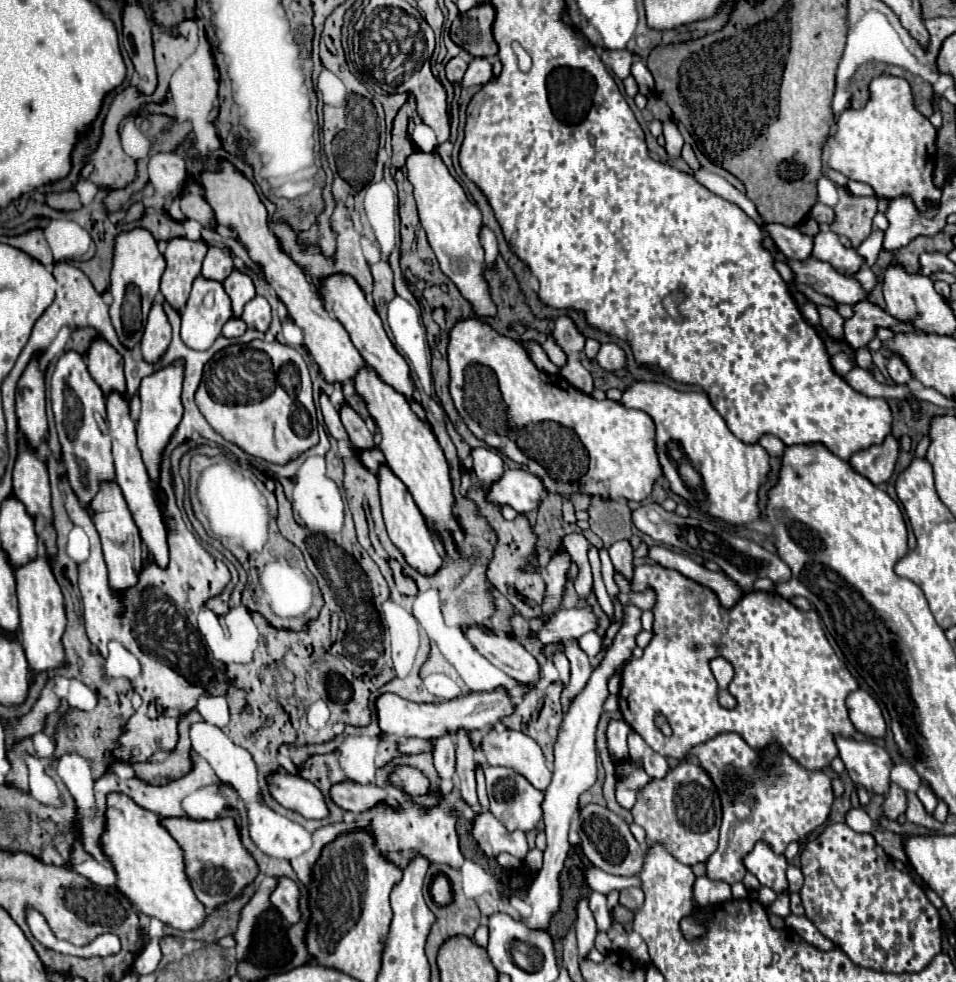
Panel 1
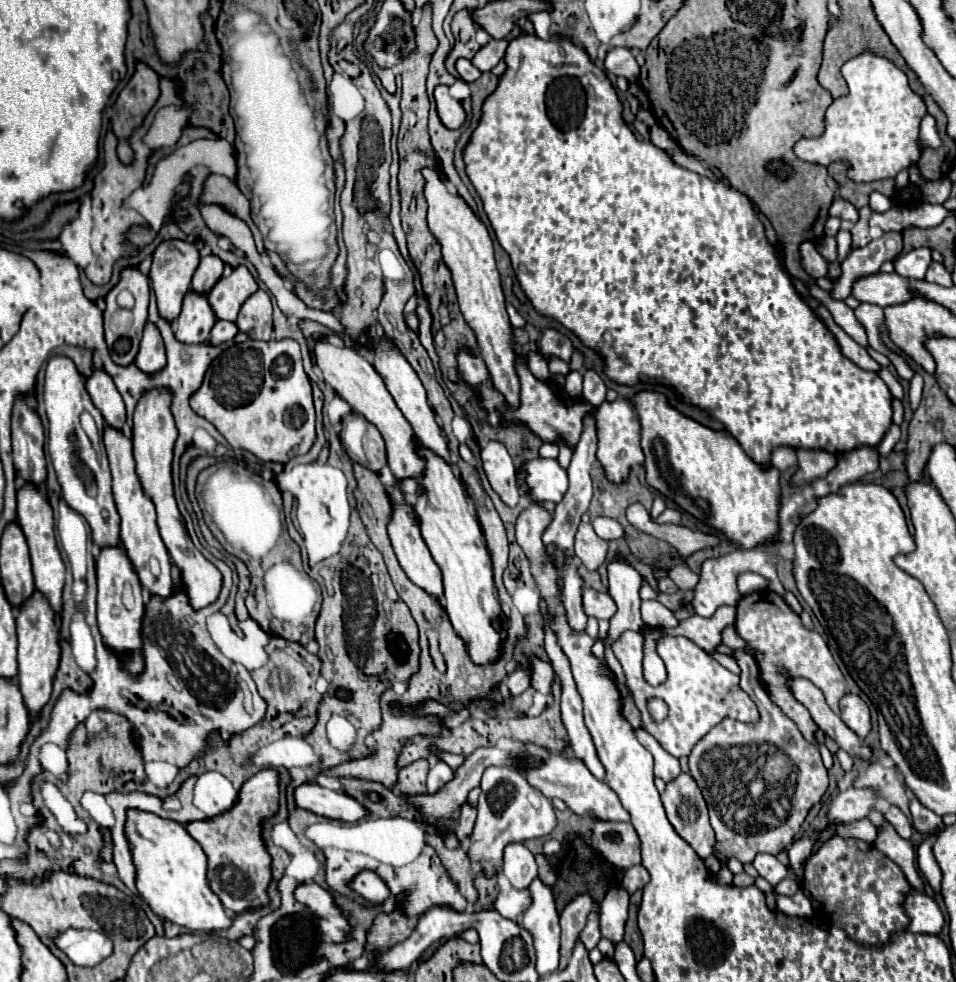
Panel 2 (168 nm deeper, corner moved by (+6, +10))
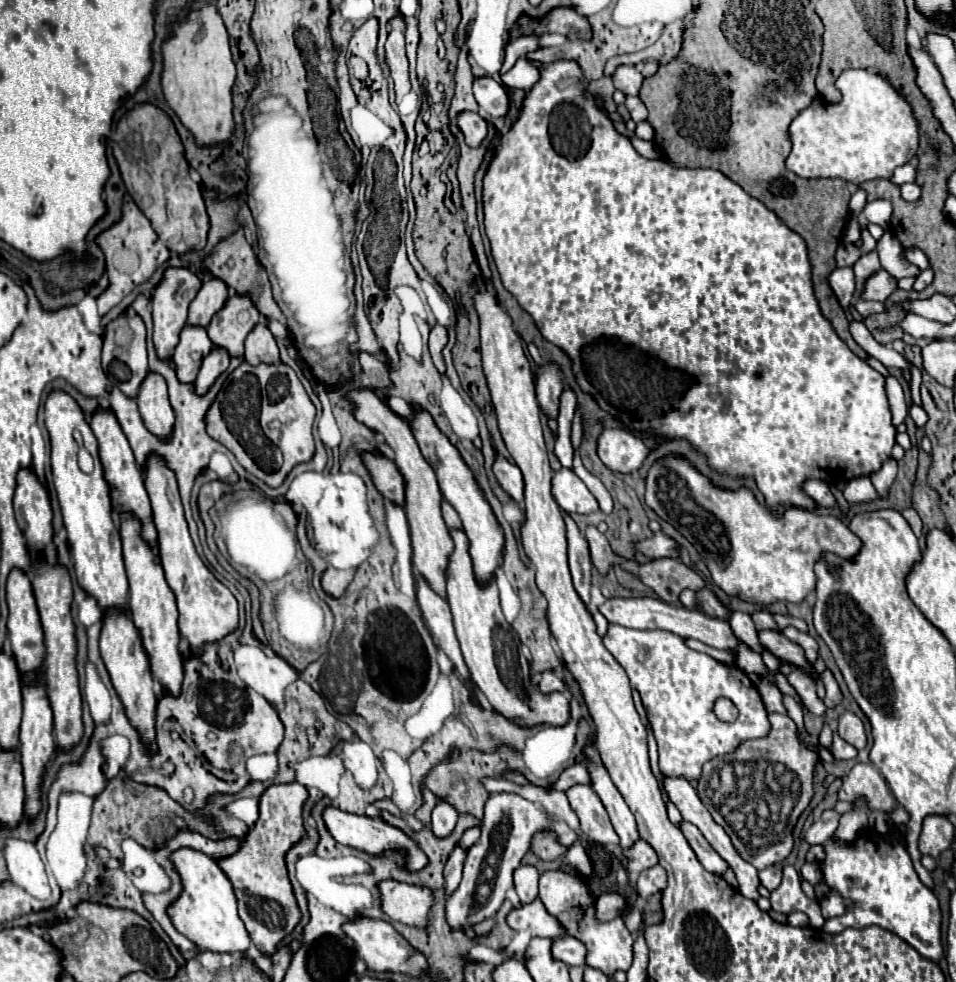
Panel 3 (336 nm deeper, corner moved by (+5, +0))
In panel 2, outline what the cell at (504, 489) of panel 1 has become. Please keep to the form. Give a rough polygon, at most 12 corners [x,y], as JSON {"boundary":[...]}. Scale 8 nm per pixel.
{"boundary":[[535,458],[519,468],[531,500],[559,502],[569,486],[557,460]]}

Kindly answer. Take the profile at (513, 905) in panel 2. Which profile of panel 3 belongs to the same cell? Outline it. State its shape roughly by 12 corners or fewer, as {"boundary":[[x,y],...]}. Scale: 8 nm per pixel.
{"boundary":[[540,900],[514,908],[508,924],[542,938],[566,936]]}

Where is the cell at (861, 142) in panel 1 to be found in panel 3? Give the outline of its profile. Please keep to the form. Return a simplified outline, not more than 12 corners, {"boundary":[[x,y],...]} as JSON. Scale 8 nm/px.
{"boundary":[[844,70],[790,124],[786,168],[854,186],[918,150],[906,100]]}

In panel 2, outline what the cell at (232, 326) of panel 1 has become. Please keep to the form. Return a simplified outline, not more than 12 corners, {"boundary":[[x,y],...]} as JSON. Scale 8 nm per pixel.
{"boundary":[[217,320],[209,344],[231,340],[239,330],[235,322]]}

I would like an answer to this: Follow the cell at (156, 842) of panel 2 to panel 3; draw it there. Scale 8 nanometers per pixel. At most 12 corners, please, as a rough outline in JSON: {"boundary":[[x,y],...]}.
{"boundary":[[174,852],[184,892],[168,910],[200,950],[248,952],[252,940],[222,868]]}

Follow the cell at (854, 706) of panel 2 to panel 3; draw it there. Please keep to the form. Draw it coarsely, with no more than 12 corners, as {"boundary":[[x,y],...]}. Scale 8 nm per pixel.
{"boundary":[[844,712],[838,718],[838,736],[856,750],[866,746],[862,720]]}

